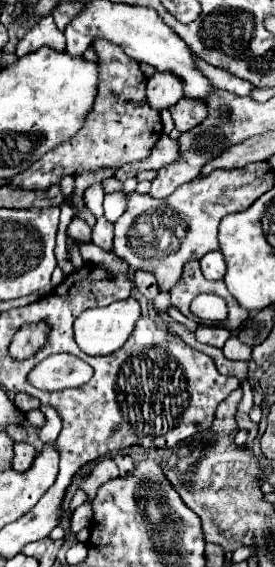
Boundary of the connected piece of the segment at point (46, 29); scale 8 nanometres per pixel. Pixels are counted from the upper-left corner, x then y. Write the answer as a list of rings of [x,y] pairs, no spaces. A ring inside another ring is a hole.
[[[44,16],[44,18],[18,42],[18,46],[16,46],[16,56],[30,54],[30,52],[38,50],[40,46],[50,46],[52,50],[64,50],[64,48],[66,48],[64,32],[54,26],[54,18],[52,18],[52,16]]]

